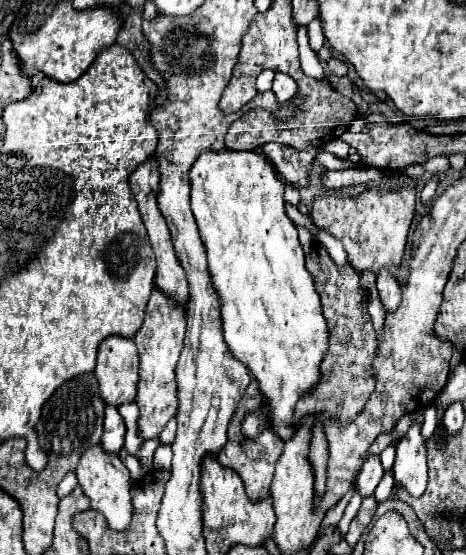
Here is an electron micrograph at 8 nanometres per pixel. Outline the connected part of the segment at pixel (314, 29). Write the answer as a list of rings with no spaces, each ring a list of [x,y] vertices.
[[[314,19],[308,25],[308,39],[310,39],[312,51],[318,51],[324,45],[324,31],[322,31],[322,25],[320,25],[320,19]]]

